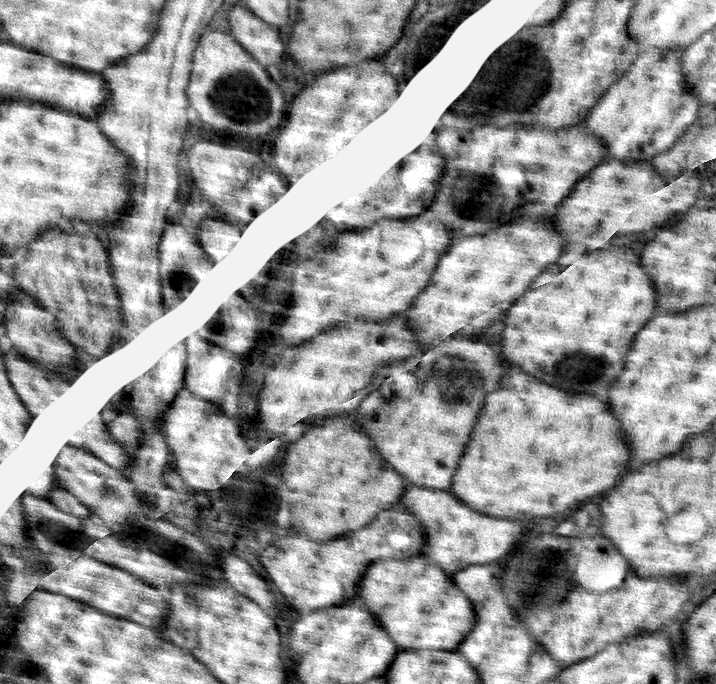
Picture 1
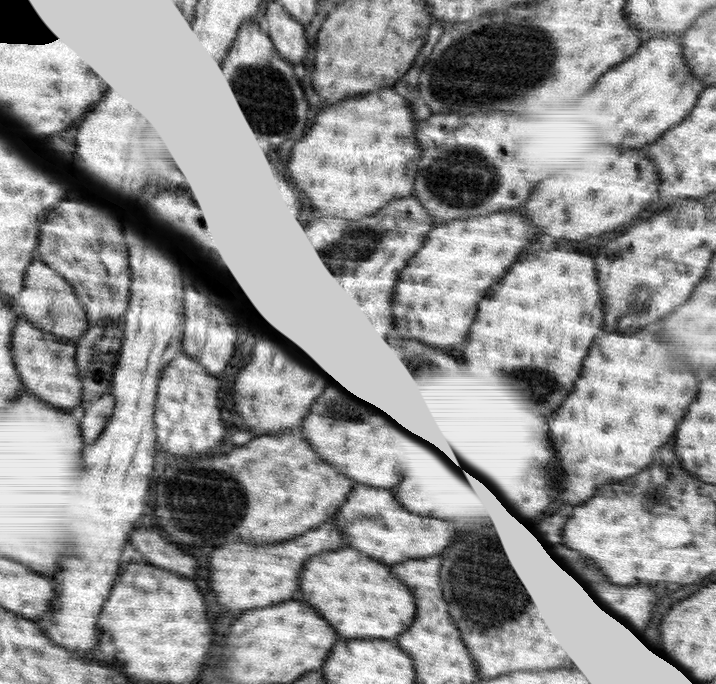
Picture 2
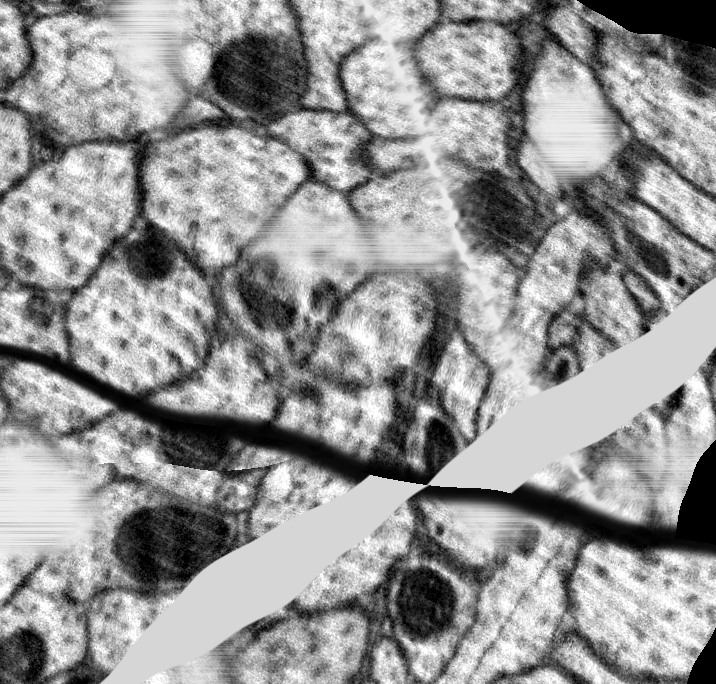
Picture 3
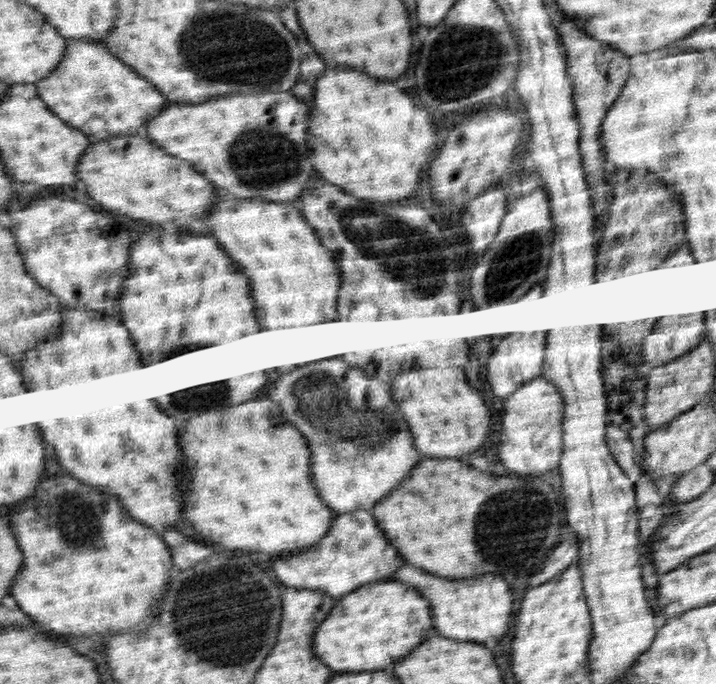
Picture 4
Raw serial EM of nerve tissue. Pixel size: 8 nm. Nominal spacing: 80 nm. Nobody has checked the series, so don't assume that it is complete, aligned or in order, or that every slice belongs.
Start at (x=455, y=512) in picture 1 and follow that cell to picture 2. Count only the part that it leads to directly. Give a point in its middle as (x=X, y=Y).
(x=373, y=522)

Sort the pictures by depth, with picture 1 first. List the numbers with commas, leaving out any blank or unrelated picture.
1, 3, 2, 4

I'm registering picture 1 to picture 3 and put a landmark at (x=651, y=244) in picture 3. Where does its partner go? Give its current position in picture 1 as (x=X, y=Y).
(x=63, y=543)

